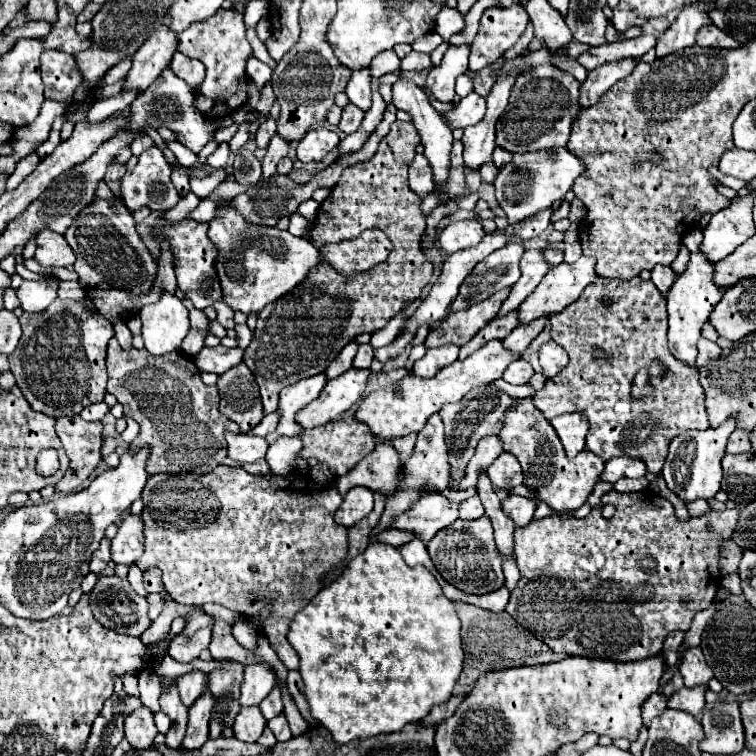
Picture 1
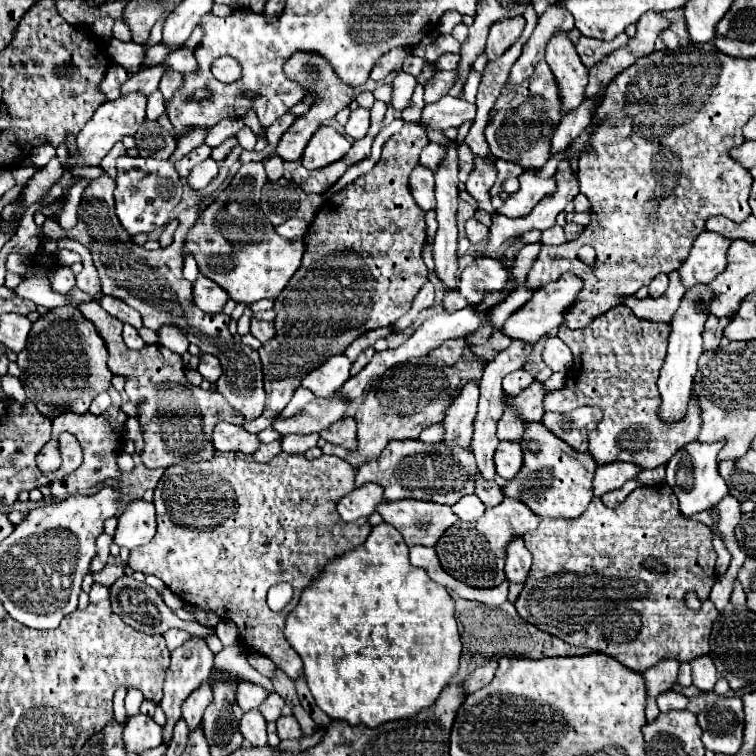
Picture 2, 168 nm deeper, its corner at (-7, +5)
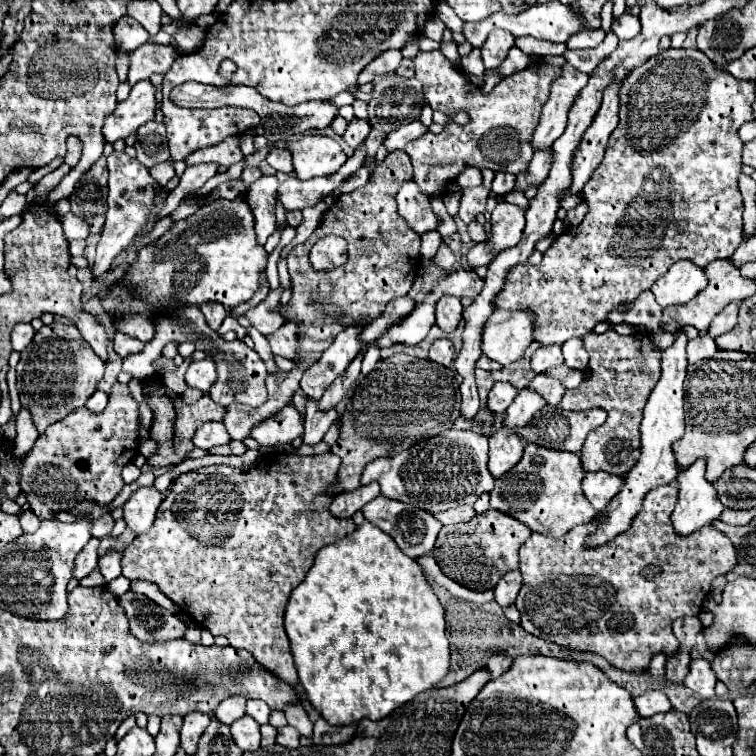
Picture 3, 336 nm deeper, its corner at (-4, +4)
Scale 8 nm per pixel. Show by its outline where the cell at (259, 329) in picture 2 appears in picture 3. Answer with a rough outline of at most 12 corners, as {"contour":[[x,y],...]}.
{"contour":[[291,322],[265,336],[271,352],[295,360],[297,330]]}

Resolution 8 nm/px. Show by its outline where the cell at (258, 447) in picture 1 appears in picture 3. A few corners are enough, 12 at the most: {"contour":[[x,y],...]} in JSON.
{"contour":[[207,422],[197,428],[193,442],[211,450],[229,444],[223,422]]}

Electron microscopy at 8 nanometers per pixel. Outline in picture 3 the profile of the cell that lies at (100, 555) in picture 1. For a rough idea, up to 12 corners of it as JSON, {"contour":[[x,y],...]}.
{"contour":[[91,538],[77,556],[73,576],[81,580],[97,568],[99,540]]}

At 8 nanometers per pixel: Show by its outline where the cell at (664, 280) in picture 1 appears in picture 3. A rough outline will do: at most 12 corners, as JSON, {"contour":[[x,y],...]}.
{"contour":[[653,292],[639,294],[629,308],[607,314],[613,324],[627,322],[657,332],[661,306]]}

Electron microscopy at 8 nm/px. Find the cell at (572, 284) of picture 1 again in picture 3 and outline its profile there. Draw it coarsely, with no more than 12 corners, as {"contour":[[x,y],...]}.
{"contour":[[495,310],[483,354],[503,366],[533,342],[531,310]]}

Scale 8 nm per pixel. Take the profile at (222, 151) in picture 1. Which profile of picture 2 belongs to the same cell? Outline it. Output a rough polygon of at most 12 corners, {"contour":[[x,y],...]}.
{"contour":[[212,159],[198,163],[190,175],[192,189],[204,189],[218,175]]}

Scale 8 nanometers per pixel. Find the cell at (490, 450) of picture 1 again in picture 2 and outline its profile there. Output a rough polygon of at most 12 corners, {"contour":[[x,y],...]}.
{"contour":[[506,409],[500,425],[498,439],[520,441],[528,421]]}

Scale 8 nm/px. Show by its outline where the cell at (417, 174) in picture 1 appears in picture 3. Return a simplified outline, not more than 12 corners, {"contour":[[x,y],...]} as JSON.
{"contour":[[415,180],[401,186],[401,216],[417,234],[437,228],[429,196]]}

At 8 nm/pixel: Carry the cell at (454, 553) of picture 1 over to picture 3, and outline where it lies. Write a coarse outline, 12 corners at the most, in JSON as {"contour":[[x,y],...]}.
{"contour":[[487,510],[443,526],[433,548],[445,576],[495,588],[519,566],[531,530]]}

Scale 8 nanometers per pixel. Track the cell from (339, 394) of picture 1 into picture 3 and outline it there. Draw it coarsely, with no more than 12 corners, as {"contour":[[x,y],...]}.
{"contour":[[289,404],[251,436],[261,446],[291,444],[305,430],[303,414]]}

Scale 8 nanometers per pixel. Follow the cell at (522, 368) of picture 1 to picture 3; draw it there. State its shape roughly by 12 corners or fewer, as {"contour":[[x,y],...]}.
{"contour":[[495,382],[489,392],[493,412],[503,414],[519,390],[509,382]]}

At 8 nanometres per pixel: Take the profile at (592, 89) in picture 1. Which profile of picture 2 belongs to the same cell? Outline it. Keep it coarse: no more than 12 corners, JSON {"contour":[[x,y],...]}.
{"contour":[[592,101],[560,119],[552,135],[550,157],[562,153],[584,131]]}

